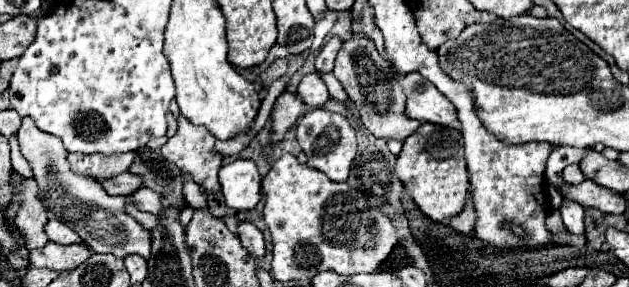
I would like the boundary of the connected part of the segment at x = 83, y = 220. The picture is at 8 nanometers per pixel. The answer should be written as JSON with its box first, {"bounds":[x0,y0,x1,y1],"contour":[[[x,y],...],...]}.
{"bounds":[17,116,151,258],"contour":[[[27,116],[21,122],[17,138],[21,154],[29,162],[39,184],[39,196],[49,220],[59,220],[71,226],[93,252],[113,254],[117,258],[123,258],[127,254],[139,254],[143,258],[149,258],[151,236],[135,218],[125,212],[123,196],[111,196],[97,180],[71,172],[67,162],[67,150],[63,148],[61,140],[47,132],[41,132]]]}

